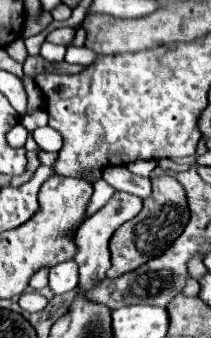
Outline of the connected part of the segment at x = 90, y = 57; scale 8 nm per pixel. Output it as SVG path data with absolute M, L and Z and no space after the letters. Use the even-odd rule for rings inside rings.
M68 47L66 51L66 61L68 63L78 63L78 65L84 65L88 67L90 63L94 63L100 55L88 47Z

